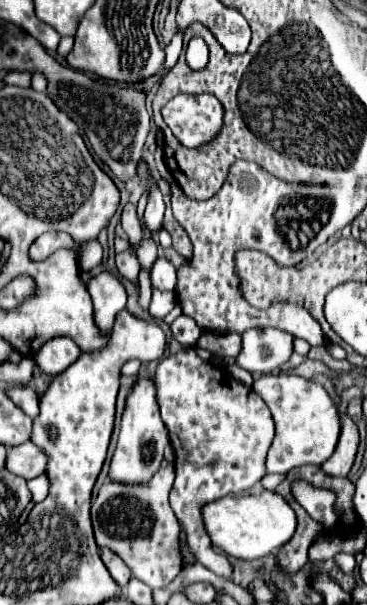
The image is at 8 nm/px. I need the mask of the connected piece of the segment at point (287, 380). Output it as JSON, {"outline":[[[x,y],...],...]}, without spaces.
{"outline":[[[263,375],[253,383],[253,391],[267,403],[277,427],[267,455],[269,473],[287,473],[301,465],[321,465],[333,455],[341,433],[341,419],[335,401],[323,385],[297,375]]]}

